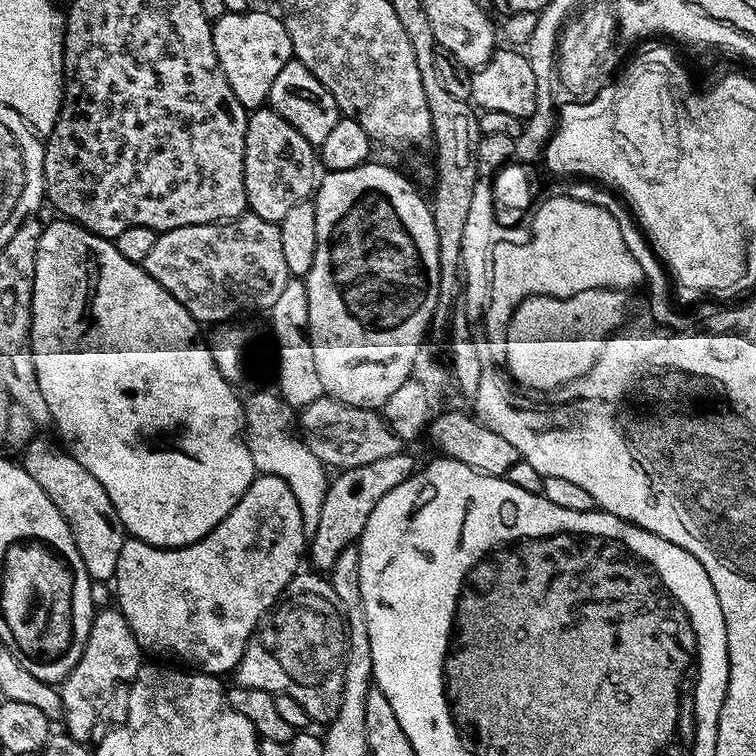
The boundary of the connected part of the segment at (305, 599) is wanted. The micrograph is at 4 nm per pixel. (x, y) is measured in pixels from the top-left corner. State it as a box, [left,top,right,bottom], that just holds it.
[234,570,348,726]

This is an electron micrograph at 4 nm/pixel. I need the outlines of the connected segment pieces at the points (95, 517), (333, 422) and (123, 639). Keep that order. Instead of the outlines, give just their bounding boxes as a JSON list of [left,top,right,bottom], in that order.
[[22,442,126,581],[298,394,406,470],[58,607,141,741]]

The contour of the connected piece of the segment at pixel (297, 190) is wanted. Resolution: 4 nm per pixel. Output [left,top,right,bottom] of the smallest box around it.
[244,108,318,224]

